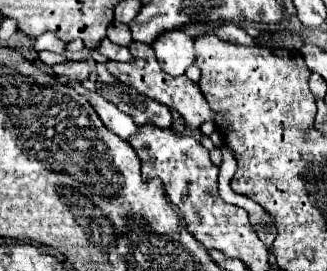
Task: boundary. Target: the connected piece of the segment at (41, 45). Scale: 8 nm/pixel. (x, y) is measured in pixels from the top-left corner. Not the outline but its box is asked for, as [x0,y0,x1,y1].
[34,32,66,54]

